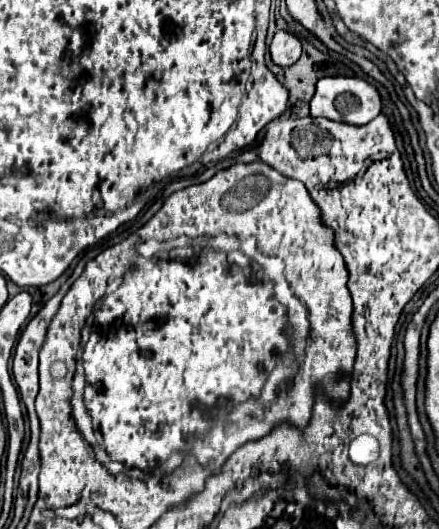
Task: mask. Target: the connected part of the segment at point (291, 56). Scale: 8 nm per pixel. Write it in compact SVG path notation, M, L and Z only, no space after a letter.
M276 31L272 43L270 43L270 55L272 61L280 67L294 65L302 55L302 43L296 35L288 31Z

